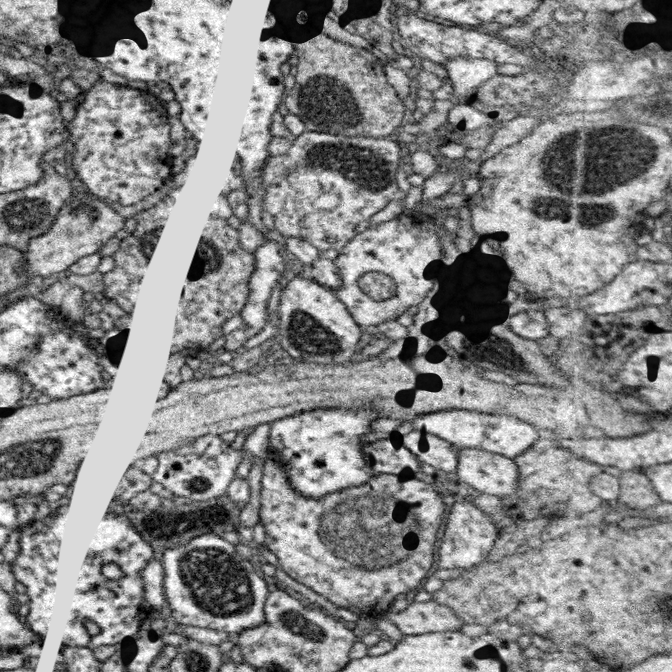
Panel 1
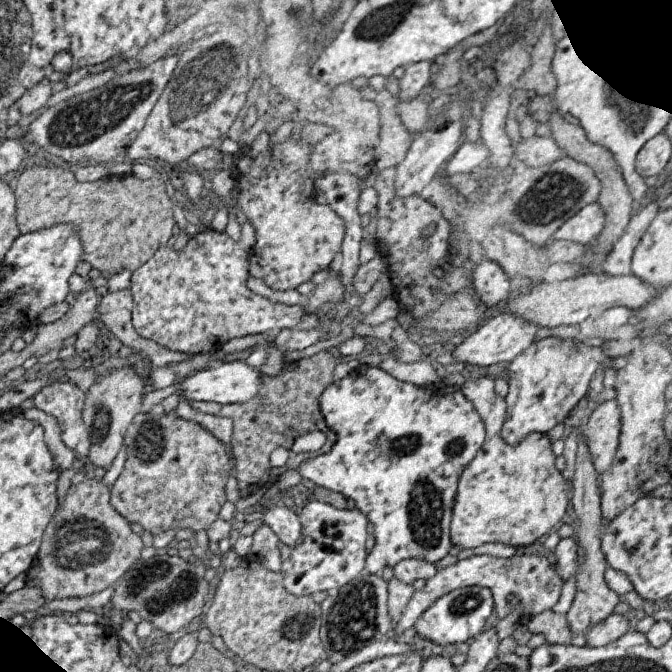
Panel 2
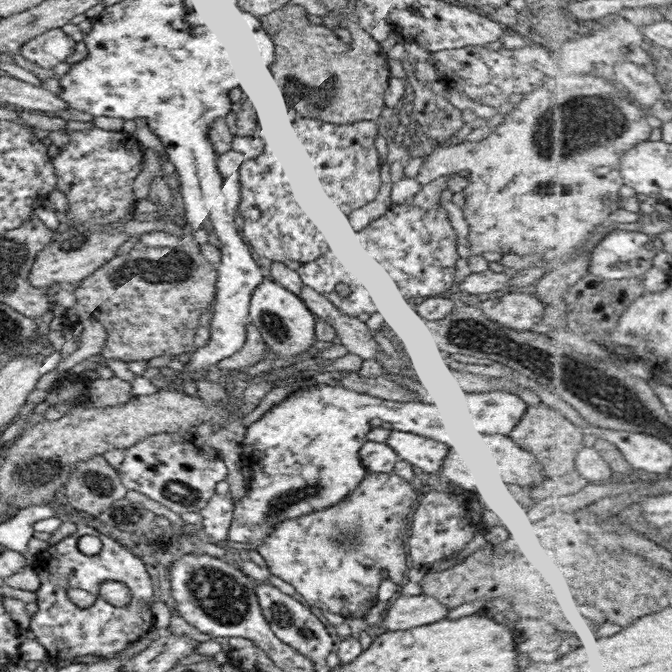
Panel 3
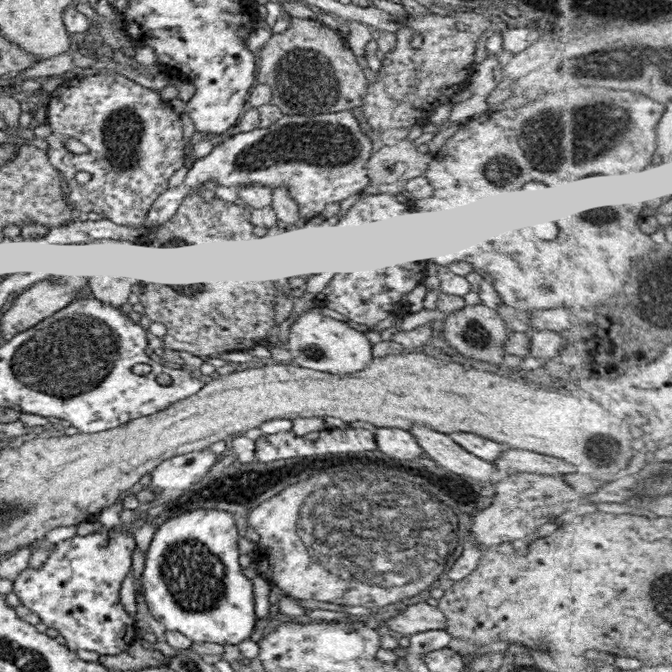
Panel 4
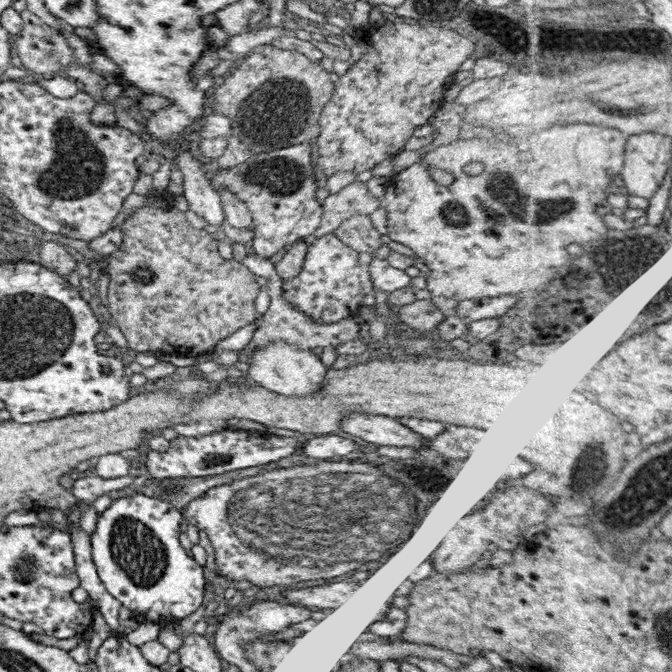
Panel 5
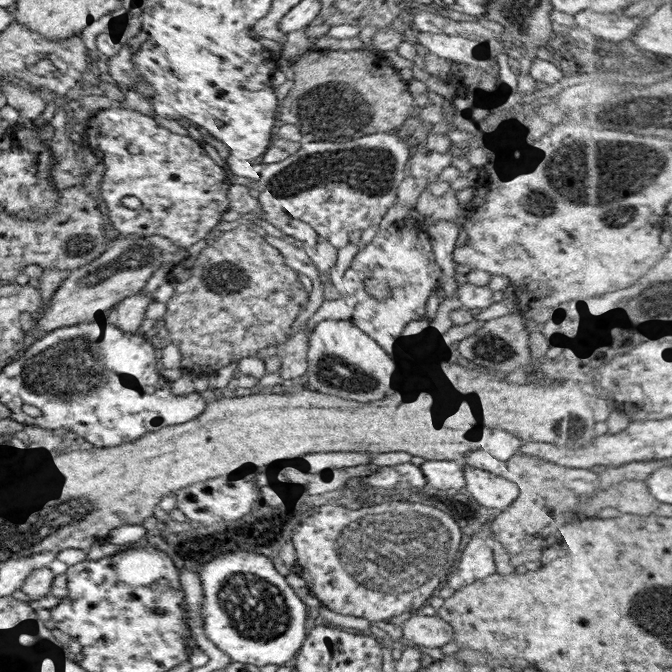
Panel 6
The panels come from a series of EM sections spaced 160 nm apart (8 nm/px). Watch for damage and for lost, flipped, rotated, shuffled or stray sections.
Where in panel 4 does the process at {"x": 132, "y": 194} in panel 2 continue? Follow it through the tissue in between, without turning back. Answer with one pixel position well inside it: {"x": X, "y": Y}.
{"x": 312, "y": 70}

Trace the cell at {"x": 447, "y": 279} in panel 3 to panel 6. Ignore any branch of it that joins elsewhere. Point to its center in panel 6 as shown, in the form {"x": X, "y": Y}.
{"x": 403, "y": 259}

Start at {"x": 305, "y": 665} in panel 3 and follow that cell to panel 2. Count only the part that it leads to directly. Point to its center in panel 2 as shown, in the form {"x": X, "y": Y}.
{"x": 456, "y": 616}

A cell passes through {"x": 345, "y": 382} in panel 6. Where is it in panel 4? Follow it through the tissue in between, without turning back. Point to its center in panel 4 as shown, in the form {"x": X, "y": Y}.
{"x": 318, "y": 342}

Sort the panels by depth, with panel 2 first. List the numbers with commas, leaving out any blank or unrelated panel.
2, 3, 1, 6, 4, 5

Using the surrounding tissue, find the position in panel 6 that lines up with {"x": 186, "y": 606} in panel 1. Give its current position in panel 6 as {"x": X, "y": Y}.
{"x": 243, "y": 640}

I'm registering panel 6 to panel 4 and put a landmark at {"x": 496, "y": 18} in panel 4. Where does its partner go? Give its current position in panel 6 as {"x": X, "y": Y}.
{"x": 528, "y": 53}

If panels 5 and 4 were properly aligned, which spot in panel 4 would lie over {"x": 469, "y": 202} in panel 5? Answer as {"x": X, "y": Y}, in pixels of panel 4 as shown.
{"x": 508, "y": 172}

